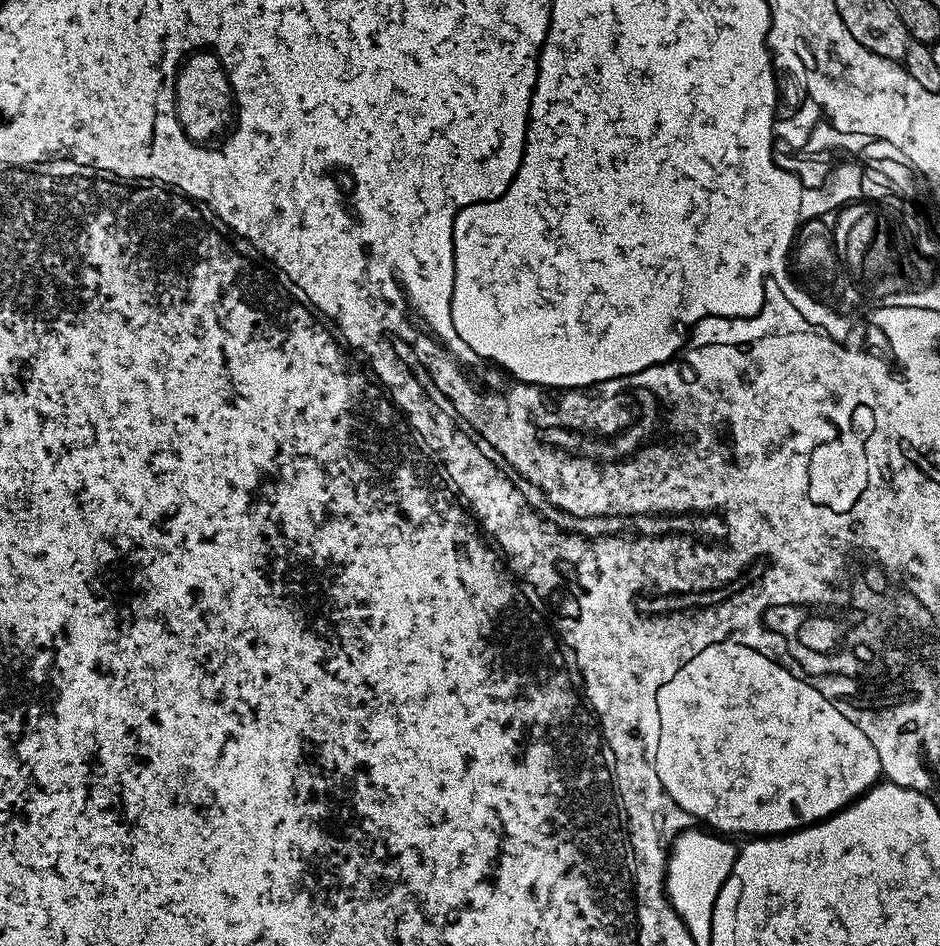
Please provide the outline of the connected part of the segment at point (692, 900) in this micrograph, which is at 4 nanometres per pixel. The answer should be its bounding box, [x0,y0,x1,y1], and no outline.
[666,830,738,926]

